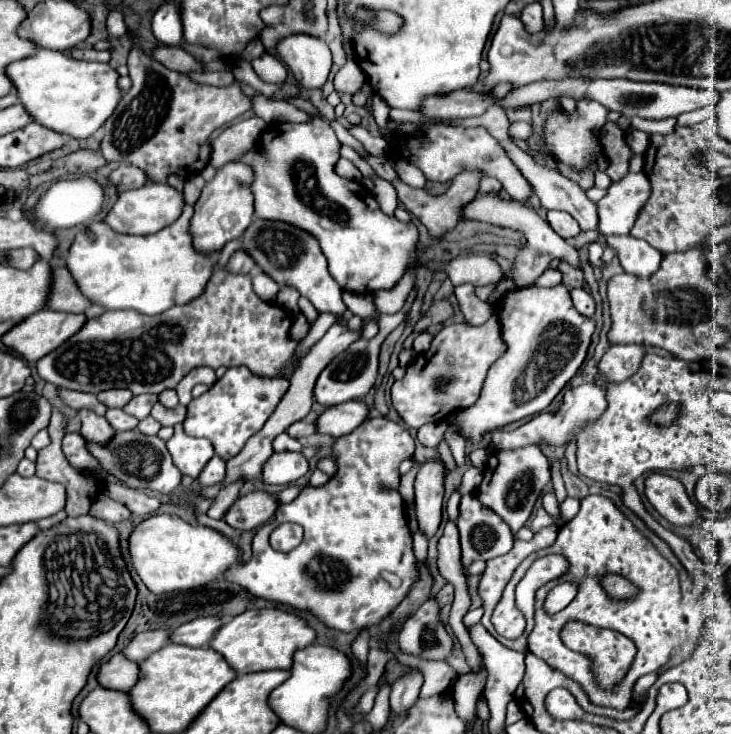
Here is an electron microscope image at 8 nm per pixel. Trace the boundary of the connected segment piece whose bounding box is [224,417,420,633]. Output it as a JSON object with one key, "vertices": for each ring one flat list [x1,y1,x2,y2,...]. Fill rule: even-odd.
{"vertices":[[368,417,352,433,336,437,332,445,332,459,338,465,336,475,322,487,306,485,292,503,280,505,274,517,258,529,254,537,252,559,238,569,228,569,224,577,230,577,234,583,246,587,256,597,290,605,300,611,310,611,326,627,342,633,362,631,382,623,410,593,412,585,420,577,418,559,412,549,412,535,404,515,404,499,396,489,378,491,378,483,400,483,398,465,412,453,414,439,410,437,408,429,396,421,390,421,388,417],[284,521,304,527,304,541,288,553,274,551,268,543,272,529],[382,571,390,571,392,575,382,579]]}

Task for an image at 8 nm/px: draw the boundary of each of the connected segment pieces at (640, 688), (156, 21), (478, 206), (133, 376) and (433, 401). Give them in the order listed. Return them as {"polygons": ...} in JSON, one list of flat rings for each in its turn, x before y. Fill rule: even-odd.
{"polygons":[[[650,673,650,675,640,677,640,679,636,681,636,685,634,685,634,697,642,697,642,701,644,701,644,699,646,699,646,693,648,693,648,689,652,687,652,683,656,681,656,677,658,677,658,673]],[[168,1,158,7,158,11,152,17,152,33,164,45,172,45,172,47,182,45,180,13,174,1]],[[484,195,472,203,468,203,466,209,462,209,462,217,466,219,480,219,480,221,488,221,488,223,494,223,494,225,502,225,502,227,514,227,514,229,520,229,524,235,526,235,526,245,518,249,518,255,514,259,514,265,510,269,510,279,514,279,514,283,518,287,526,287,530,283,534,283,546,269,548,265,554,261,554,259,564,259,568,261,572,267,580,269,580,255,574,247,566,245,564,239,560,239,552,227,540,219,540,215,532,209,532,207,526,207,526,205,520,205,516,201,504,201,500,197,494,197,494,195]],[[226,269,216,271,204,287,204,293,190,301,188,305,178,305,174,311,164,311,156,317,140,317,140,313,120,313,104,311,100,317,86,319,82,329,64,341,58,349,36,361,38,375,64,389,100,393,108,389,130,389,134,395,156,393,164,389,174,389,180,379,194,367,248,367,252,373,268,379,288,379,296,371,300,359,296,359,296,349,300,341,290,337,292,315,286,313,276,303,262,301,254,289,250,275,232,275]],[[491,309,491,311,490,321,480,325,480,327,472,327,472,325,446,325,434,337,434,341,430,345,430,351,428,353,418,353,414,357,414,361,406,367,406,375,400,381,394,381,394,385,392,385,392,405,398,411,398,415,406,421,406,425,418,429,418,427,422,427,426,423,442,423,452,413,456,413,460,409,466,409,466,407,476,403,476,399,480,395,480,389,482,389,482,383,484,383,484,377,486,377,486,371,490,369,490,365,496,359,500,359,506,353,506,345,504,345,504,341,500,337,500,323,496,319,496,309],[448,365,452,365,452,387,442,391,442,393,434,391,434,387,432,387,434,379,444,375,448,371]]]}

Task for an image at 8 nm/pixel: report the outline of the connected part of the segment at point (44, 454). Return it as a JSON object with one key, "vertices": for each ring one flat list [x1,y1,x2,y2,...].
{"vertices":[[54,409,52,413,52,421,48,425,48,433,50,433,50,439,52,443,44,449,38,451,38,473,42,479,48,479,48,481,54,481,54,483,62,483,66,487,66,507,64,511,70,515,70,517,76,517,76,515,86,515,90,513,90,507,94,505,96,497,102,493,102,481,98,477,94,477,90,471,86,469,78,469,78,467,72,467,66,459,66,455,62,453,62,437,66,435,66,425,68,425,68,417]]}

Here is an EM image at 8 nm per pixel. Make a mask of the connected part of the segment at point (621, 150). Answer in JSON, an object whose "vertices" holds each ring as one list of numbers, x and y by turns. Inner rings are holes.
{"vertices":[[610,121,604,123,604,127,600,129,600,143,608,159,606,175,616,183,630,173,630,159,634,157,634,153,624,141,624,131]]}

